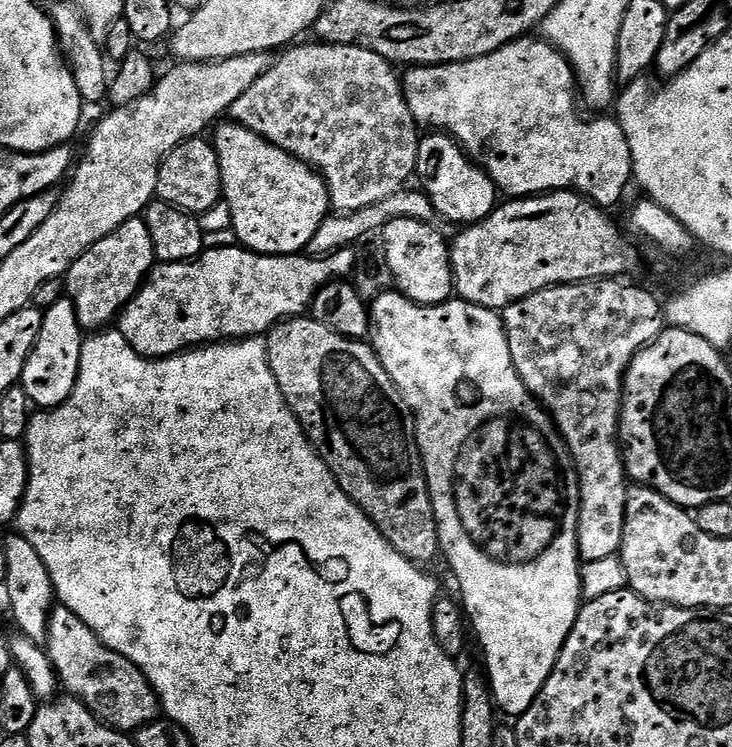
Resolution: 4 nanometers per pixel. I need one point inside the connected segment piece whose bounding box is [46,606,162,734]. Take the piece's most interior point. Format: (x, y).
(114, 689)

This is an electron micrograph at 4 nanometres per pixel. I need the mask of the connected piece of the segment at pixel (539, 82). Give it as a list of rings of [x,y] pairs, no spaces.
[[[521,38],[510,42],[506,46],[502,46],[498,50],[494,50],[494,54],[483,56],[482,58],[474,58],[466,62],[458,62],[457,64],[429,64],[427,66],[412,66],[407,69],[408,73],[403,73],[402,87],[404,97],[410,106],[410,114],[416,119],[417,125],[423,126],[428,130],[439,130],[448,133],[459,142],[460,147],[469,154],[477,154],[476,152],[489,152],[496,159],[496,172],[494,171],[494,179],[496,187],[501,193],[507,194],[512,198],[522,196],[539,196],[545,192],[559,192],[561,190],[571,190],[579,192],[581,196],[588,197],[593,204],[599,204],[601,208],[611,209],[611,204],[616,204],[624,196],[624,191],[628,188],[628,183],[633,183],[632,175],[632,155],[630,154],[630,146],[626,142],[626,134],[624,133],[623,123],[619,119],[607,120],[606,117],[600,116],[597,120],[587,120],[580,113],[581,105],[578,103],[578,81],[576,73],[573,72],[571,64],[564,54],[556,49],[552,44],[543,38]]]

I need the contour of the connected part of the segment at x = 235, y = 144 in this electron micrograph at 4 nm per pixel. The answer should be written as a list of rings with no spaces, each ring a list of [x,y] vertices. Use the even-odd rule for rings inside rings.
[[[235,122],[224,123],[215,125],[214,147],[222,178],[222,200],[229,204],[231,231],[236,232],[240,239],[237,241],[249,252],[263,256],[295,256],[303,253],[310,238],[318,234],[318,226],[322,226],[322,222],[330,214],[327,182],[316,169],[303,164],[297,156],[291,156],[266,138],[254,134],[254,130]]]

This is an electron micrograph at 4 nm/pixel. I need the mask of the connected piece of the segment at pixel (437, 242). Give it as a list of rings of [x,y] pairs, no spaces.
[[[398,218],[391,220],[382,229],[383,236],[382,251],[392,271],[395,287],[407,300],[412,300],[415,304],[435,306],[453,299],[450,244],[439,227],[410,218]]]

